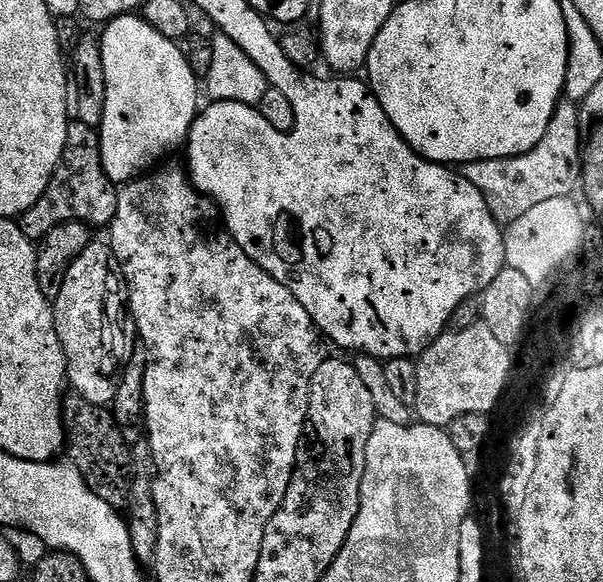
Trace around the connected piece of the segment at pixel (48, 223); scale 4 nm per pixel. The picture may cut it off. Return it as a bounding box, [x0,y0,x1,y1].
[17,119,118,243]

